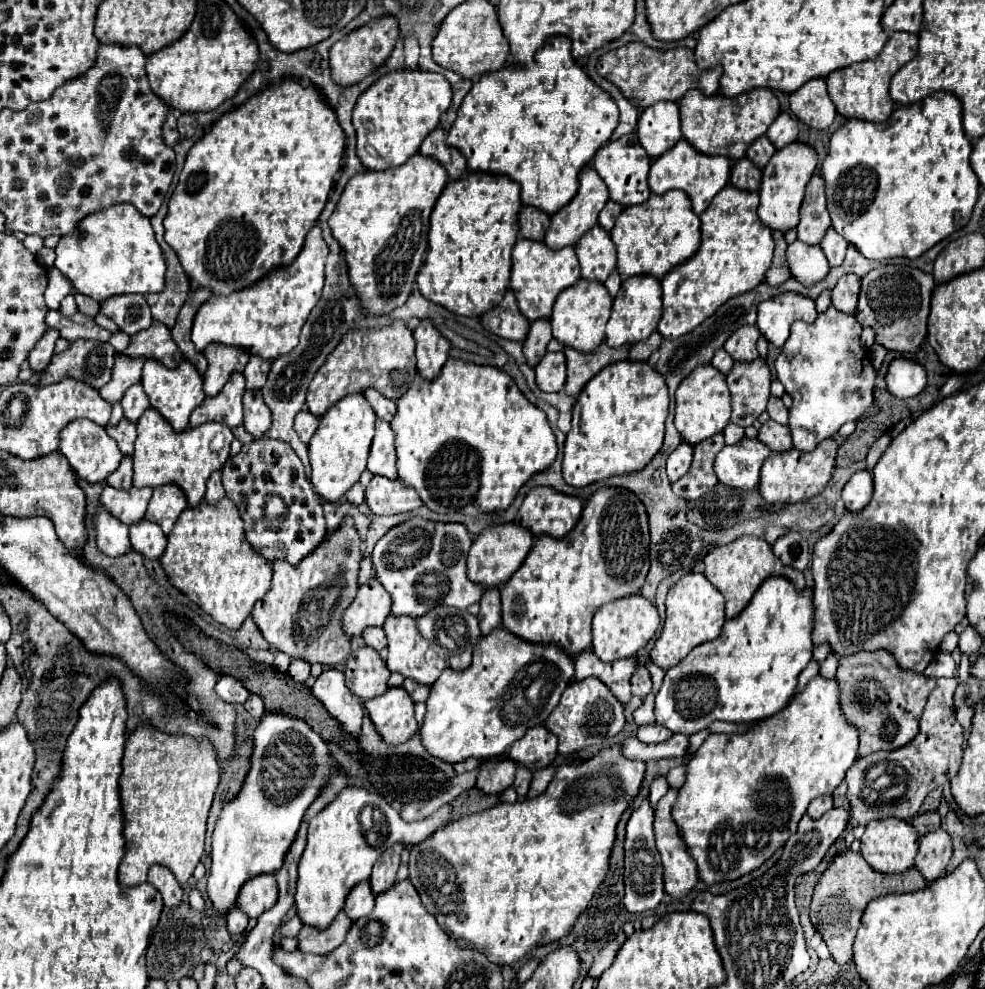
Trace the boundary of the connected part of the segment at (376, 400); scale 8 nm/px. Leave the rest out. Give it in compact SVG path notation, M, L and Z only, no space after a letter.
M372 387L364 391L364 397L370 401L374 413L376 413L380 419L386 419L386 421L392 419L392 415L394 415L394 407L396 407L396 403L394 403L392 399L384 397L380 391L376 391L376 389L372 389Z

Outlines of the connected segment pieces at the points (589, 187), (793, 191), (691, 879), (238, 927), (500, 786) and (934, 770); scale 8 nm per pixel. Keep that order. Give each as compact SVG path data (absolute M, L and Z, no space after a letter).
M586 165L580 175L578 175L578 181L580 181L580 187L578 187L578 193L574 195L574 199L564 205L558 213L552 215L552 221L550 221L550 227L546 231L546 237L544 237L544 243L550 247L550 249L560 249L560 247L566 247L566 245L576 245L576 241L588 231L592 229L596 223L598 223L598 213L602 211L602 207L606 205L608 201L608 189L606 189L606 183L602 183L602 179L596 175L596 171Z
M794 141L782 149L778 149L768 165L762 169L762 185L760 185L760 207L758 207L758 217L762 219L764 225L772 227L774 231L788 231L790 227L798 225L798 209L804 199L804 191L808 181L812 179L814 171L818 165L818 153L814 147Z
M670 787L668 793L658 801L656 805L656 819L654 819L654 833L656 833L656 847L662 855L662 865L664 865L664 889L672 897L684 897L698 881L698 865L692 859L690 853L686 853L686 843L682 843L682 835L678 833L678 825L672 817L672 807L678 799L678 789Z
M232 909L226 917L226 929L230 935L240 935L248 927L248 917L240 909Z
M484 759L478 769L476 787L488 795L502 793L512 787L518 763L512 759Z
M938 679L924 707L918 735L904 747L892 751L876 751L866 757L858 757L846 773L848 803L852 819L860 825L868 825L872 819L896 817L910 821L930 791L948 783L958 775L962 761L962 727L956 721L952 707L952 695L956 679Z

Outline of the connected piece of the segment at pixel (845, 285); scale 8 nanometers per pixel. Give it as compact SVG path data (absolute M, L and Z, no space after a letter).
M854 273L844 275L836 289L832 289L832 307L844 313L854 313L856 303L858 303L858 293L860 293L860 277Z

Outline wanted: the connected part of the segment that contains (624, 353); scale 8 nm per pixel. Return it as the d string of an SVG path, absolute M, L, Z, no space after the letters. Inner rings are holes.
M602 343L598 349L594 349L592 353L582 353L576 351L572 347L564 349L566 355L566 363L568 363L568 381L566 381L566 393L576 397L582 387L606 365L614 363L614 361L622 361L628 359L628 351L630 345L622 345L618 349L610 349L606 343Z

